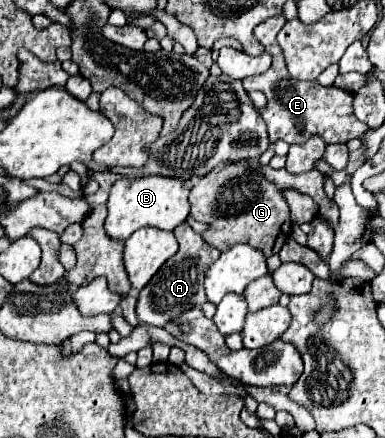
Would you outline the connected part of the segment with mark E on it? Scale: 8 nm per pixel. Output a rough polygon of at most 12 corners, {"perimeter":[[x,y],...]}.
{"perimeter":[[285,17],[255,29],[271,53],[265,73],[243,79],[267,95],[269,141],[319,135],[359,139],[353,93],[297,81],[275,39]]}

